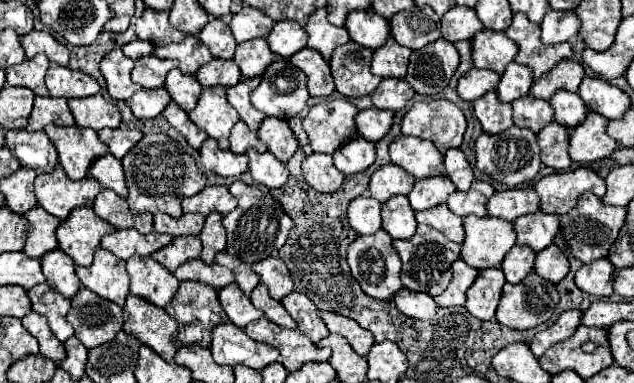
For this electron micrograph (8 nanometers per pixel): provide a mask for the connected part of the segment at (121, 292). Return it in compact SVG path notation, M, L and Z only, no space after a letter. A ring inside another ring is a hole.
M105 248L95 252L95 260L91 266L77 266L77 276L85 288L95 292L101 298L115 302L117 306L125 306L125 298L129 294L129 276L125 272L125 260L115 258Z

